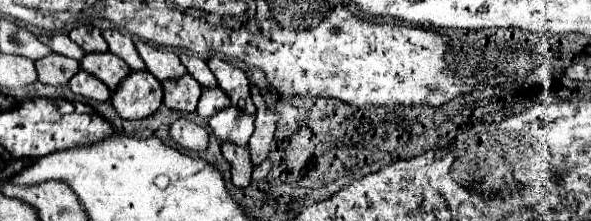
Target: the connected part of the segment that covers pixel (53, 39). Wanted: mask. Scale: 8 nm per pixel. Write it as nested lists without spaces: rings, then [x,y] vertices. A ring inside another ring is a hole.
[[[52,33],[52,35],[40,35],[38,37],[42,43],[46,43],[54,53],[60,53],[60,55],[66,55],[66,57],[72,57],[76,61],[82,59],[84,51],[80,49],[80,45],[76,45],[68,35],[64,33]]]

